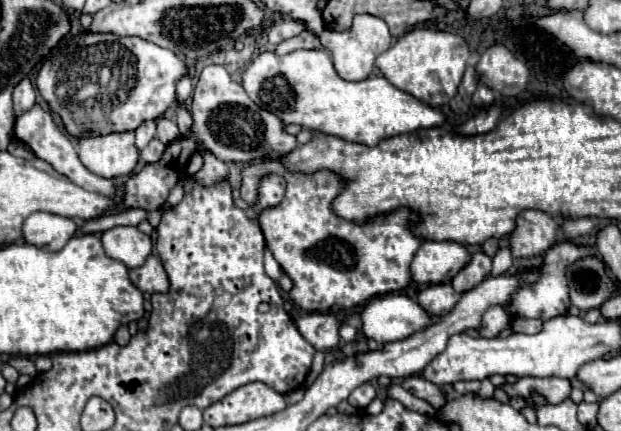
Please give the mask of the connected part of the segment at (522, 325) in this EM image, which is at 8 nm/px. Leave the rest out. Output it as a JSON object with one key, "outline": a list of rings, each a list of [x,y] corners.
{"outline":[[[514,317],[510,321],[510,329],[514,333],[538,333],[540,327],[542,327],[540,319],[520,319],[520,317]]]}

